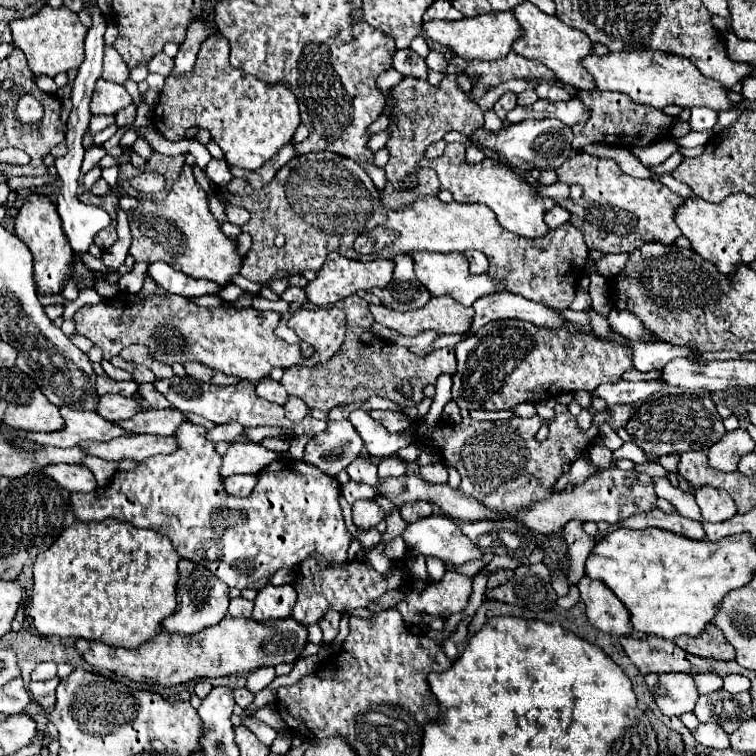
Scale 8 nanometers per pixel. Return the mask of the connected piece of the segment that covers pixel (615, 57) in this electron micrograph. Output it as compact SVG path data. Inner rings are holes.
M637 49L637 51L615 51L607 55L587 55L581 65L595 81L595 89L619 91L631 97L637 105L651 105L655 109L665 109L667 105L679 107L713 107L715 111L727 111L733 103L727 99L727 91L719 83L703 77L691 61L671 55L665 51Z

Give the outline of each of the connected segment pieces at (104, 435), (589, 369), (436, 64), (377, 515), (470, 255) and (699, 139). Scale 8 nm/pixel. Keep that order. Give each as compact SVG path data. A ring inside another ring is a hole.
M61 407L61 415L65 419L63 431L55 431L53 435L37 435L27 433L31 445L53 445L53 447L75 447L81 441L111 441L115 437L131 435L117 423L103 419L99 413L73 411L71 407Z
M505 319L505 321L491 321L483 329L479 329L469 339L457 343L457 373L453 375L453 399L461 409L485 409L485 411L499 411L499 409L513 409L521 403L537 403L547 397L557 397L565 391L595 391L601 383L619 383L623 373L633 367L631 363L631 347L615 345L601 339L593 339L591 335L579 333L571 335L567 331L545 331L525 321Z
M431 50L425 58L425 61L429 61L429 63L431 63L430 66L433 71L441 71L441 73L445 73L445 71L447 71L447 61L445 61L443 53Z
M359 499L353 503L353 523L357 527L373 529L383 517L385 517L385 511L379 507L375 499Z
M465 251L465 257L469 259L469 267L471 267L473 273L487 271L489 263L487 263L487 257L481 251Z
M713 128L702 131L702 132L690 132L686 136L681 138L676 138L673 135L669 135L666 139L673 139L677 141L682 147L693 148L699 145L704 146L707 144L709 139L713 137L714 130Z

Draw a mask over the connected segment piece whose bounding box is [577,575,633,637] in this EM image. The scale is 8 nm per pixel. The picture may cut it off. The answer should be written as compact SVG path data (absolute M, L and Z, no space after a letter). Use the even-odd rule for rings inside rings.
M585 575L581 577L577 587L581 591L581 601L587 607L587 617L593 627L613 637L633 633L631 615L627 607L619 599L615 599L615 595L611 595L607 585Z

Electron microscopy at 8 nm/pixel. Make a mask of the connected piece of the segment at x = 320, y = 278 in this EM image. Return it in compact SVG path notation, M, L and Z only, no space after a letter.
M331 253L325 259L323 267L317 271L317 277L307 283L305 293L307 293L307 299L313 305L325 307L325 305L333 305L335 301L353 295L359 289L369 291L373 287L387 287L387 283L391 281L391 273L393 273L393 261L391 259L373 259L373 261L361 263L361 261L347 259L347 257L339 255L339 253Z

